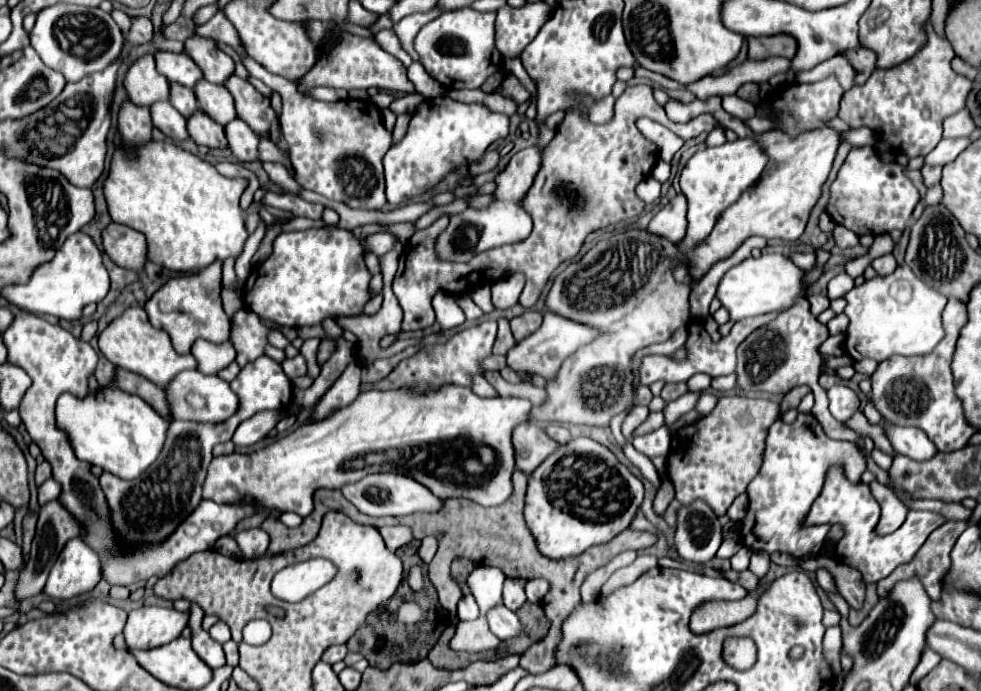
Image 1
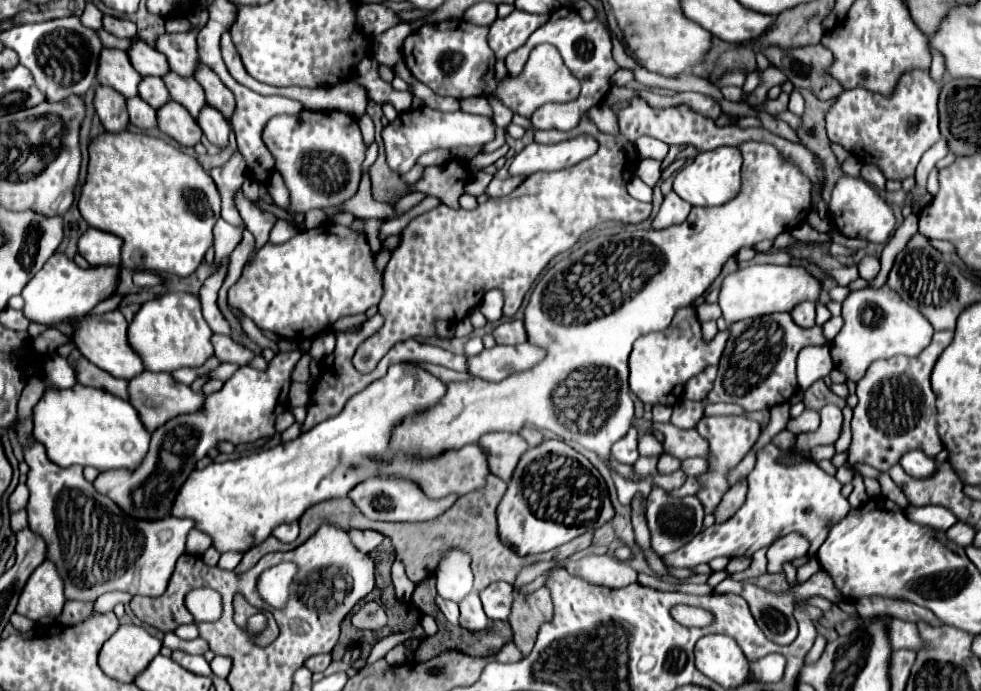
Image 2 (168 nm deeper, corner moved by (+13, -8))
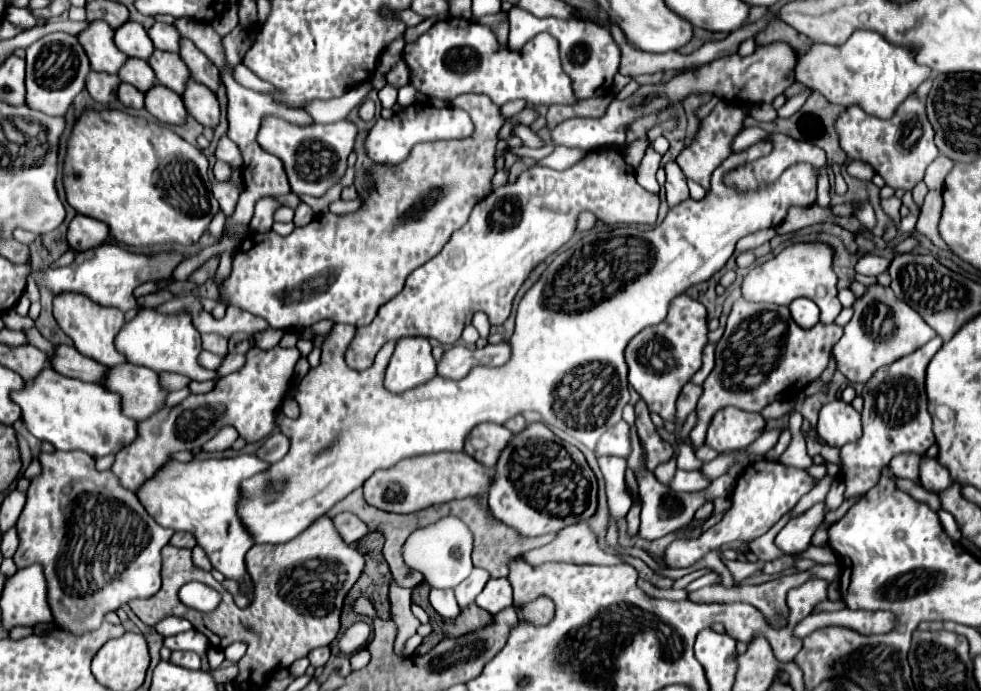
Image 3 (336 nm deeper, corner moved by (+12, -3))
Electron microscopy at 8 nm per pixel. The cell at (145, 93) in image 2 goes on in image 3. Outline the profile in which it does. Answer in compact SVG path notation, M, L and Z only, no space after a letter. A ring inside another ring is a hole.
M127 59L127 63L119 71L119 79L137 87L143 93L157 85L157 77L153 69L149 67L147 61L141 61L141 59Z

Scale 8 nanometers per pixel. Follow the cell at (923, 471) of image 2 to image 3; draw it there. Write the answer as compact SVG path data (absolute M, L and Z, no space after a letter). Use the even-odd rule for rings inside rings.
M927 455L921 457L921 465L919 465L919 479L921 479L921 485L927 489L927 491L943 491L945 487L951 485L951 475L949 471L937 461L937 459L931 459Z

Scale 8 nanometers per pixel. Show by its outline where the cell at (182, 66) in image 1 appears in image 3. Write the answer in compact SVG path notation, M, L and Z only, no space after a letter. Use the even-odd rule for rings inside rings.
M127 21L123 27L115 29L115 45L121 49L127 57L137 57L137 59L149 59L155 51L147 31L143 25L135 21Z

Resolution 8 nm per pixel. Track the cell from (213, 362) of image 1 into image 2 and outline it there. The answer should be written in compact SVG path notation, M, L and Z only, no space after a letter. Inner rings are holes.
M180 368L180 370L176 370L176 372L172 372L172 378L176 380L176 382L182 382L182 384L186 384L186 386L190 386L196 378L198 378L198 374L200 374L202 370L192 370L192 368Z

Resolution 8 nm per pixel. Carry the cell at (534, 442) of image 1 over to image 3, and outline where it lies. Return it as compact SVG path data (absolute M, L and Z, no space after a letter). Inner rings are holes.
M483 423L469 433L463 451L479 463L483 463L485 467L493 469L497 465L497 457L501 457L501 449L505 449L505 445L509 445L511 439L513 433L507 427Z

